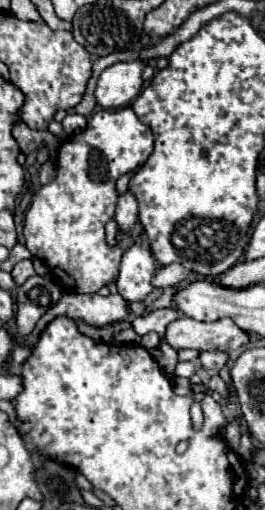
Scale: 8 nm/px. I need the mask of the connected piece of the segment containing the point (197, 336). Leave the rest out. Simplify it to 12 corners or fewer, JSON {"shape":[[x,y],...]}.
{"shape":[[174,319],[162,339],[176,351],[234,351],[248,343],[230,319]]}

